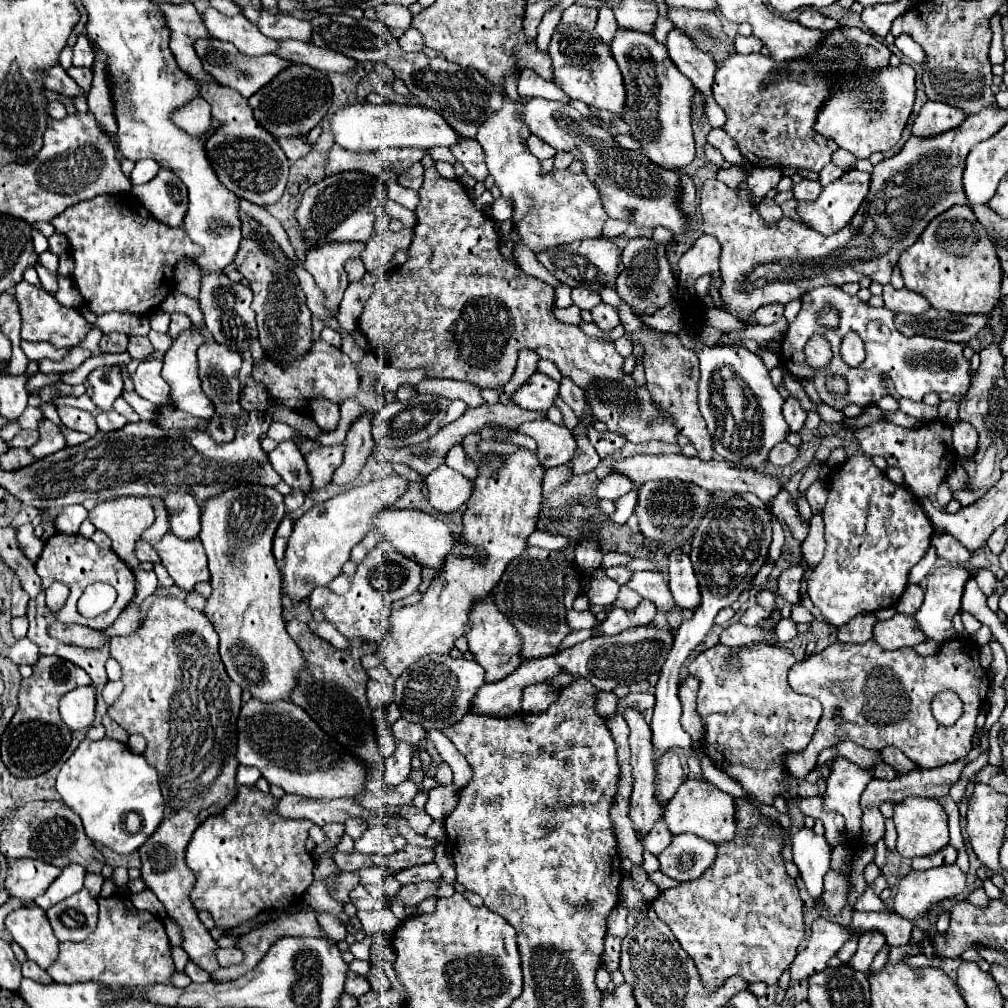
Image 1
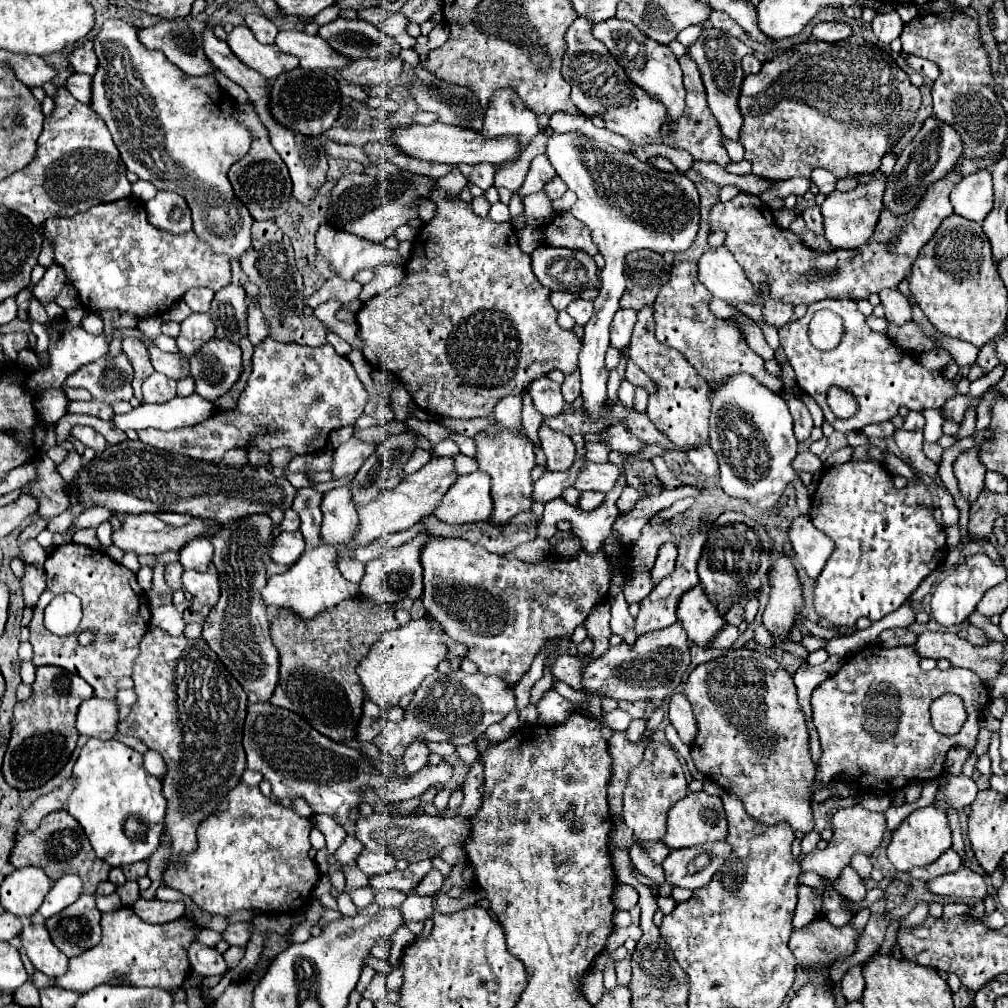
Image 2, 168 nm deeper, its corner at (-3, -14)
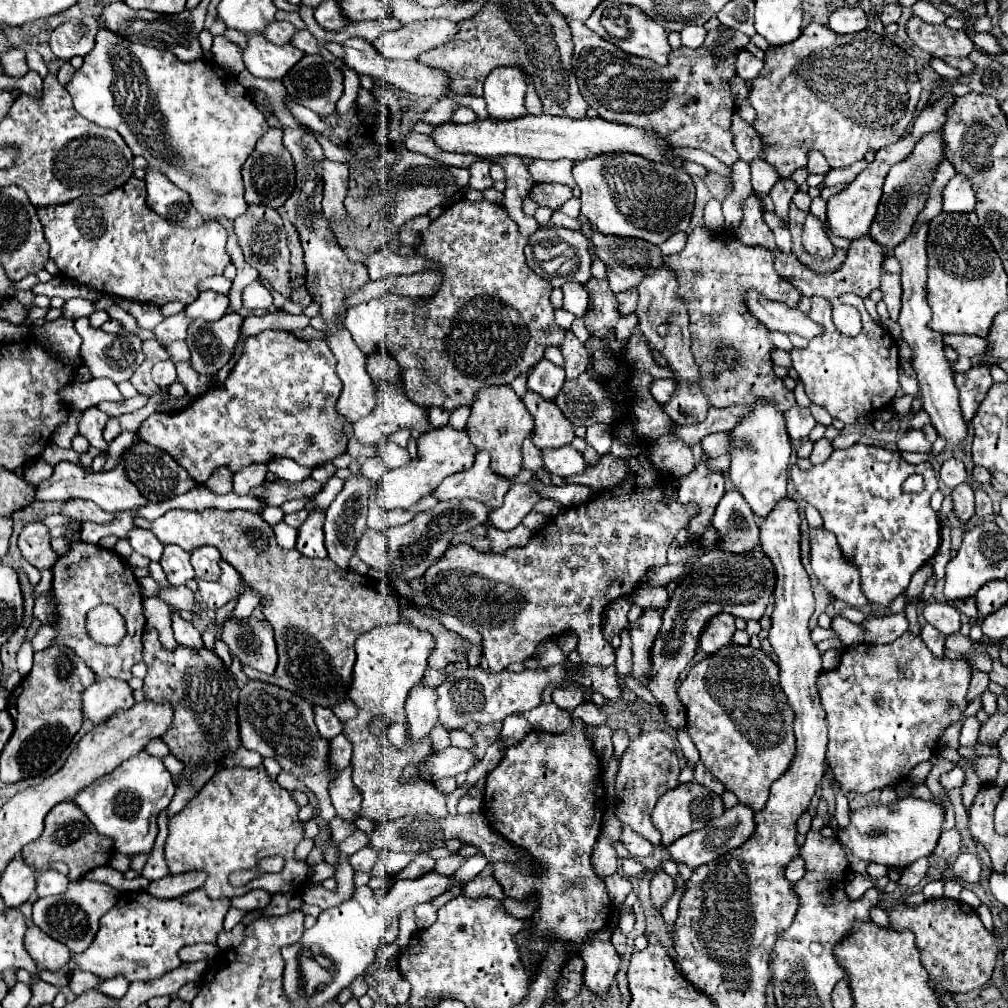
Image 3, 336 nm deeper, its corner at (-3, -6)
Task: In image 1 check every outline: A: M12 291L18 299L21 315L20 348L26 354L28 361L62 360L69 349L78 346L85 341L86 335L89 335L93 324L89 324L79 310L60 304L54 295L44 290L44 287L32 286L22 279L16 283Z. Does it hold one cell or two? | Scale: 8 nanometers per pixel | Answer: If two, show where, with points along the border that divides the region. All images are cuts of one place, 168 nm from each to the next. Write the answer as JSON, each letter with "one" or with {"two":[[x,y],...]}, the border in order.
{"A":{"two":[[22,340],[45,341],[55,348],[68,349]]}}

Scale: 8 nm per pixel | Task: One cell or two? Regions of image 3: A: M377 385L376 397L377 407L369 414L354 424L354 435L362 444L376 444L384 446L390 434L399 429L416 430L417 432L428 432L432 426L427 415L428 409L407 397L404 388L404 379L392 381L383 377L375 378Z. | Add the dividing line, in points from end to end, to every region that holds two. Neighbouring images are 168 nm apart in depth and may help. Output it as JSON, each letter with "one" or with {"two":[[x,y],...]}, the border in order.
{"A":"one"}

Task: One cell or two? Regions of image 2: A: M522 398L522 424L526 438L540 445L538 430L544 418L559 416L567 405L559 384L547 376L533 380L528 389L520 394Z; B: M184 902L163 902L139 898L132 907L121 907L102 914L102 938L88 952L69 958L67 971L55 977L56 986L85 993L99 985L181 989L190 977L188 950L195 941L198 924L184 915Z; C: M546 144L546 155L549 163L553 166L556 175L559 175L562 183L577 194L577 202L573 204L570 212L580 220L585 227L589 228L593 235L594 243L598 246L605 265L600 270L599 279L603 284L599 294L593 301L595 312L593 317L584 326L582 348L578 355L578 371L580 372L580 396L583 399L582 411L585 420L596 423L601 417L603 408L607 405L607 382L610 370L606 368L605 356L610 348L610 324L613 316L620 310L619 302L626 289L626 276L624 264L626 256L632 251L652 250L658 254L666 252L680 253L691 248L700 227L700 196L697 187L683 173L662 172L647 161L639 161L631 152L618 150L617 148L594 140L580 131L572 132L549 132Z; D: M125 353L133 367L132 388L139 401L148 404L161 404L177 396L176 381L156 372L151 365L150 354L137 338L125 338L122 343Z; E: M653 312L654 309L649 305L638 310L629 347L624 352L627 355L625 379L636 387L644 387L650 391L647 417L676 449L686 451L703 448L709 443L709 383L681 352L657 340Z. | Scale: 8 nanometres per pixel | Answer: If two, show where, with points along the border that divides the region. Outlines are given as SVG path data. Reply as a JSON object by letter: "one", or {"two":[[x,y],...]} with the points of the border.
{"A":{"two":[[527,389],[526,391],[532,399],[532,404],[544,417]]},"B":{"two":[[132,907],[148,923],[164,923],[184,915]]},"C":"one","D":{"two":[[153,370],[141,385],[143,401]]},"E":{"two":[[627,355],[653,383],[655,390],[650,393]]}}

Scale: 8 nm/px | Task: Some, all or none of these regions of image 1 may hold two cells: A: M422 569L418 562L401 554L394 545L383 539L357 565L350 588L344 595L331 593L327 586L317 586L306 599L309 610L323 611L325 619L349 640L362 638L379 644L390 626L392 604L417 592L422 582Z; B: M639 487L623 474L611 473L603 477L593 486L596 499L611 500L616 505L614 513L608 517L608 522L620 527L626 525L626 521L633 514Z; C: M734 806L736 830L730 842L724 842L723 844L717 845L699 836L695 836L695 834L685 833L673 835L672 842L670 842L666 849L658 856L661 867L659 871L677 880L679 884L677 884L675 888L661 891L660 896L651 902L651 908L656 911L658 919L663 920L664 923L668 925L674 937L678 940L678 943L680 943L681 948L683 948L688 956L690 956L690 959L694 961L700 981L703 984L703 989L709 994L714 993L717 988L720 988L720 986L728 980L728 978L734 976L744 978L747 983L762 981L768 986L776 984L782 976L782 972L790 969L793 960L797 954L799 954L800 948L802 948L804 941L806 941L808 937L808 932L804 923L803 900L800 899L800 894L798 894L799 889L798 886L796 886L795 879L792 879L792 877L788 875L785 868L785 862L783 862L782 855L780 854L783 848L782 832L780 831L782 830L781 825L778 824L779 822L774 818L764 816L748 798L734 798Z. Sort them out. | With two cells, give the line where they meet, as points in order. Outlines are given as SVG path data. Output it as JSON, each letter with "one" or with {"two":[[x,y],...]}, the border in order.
{"A":"one","B":{"two":[[635,487],[632,487],[614,502]]},"C":{"two":[[718,845],[713,861],[703,873],[698,877],[679,883]]}}

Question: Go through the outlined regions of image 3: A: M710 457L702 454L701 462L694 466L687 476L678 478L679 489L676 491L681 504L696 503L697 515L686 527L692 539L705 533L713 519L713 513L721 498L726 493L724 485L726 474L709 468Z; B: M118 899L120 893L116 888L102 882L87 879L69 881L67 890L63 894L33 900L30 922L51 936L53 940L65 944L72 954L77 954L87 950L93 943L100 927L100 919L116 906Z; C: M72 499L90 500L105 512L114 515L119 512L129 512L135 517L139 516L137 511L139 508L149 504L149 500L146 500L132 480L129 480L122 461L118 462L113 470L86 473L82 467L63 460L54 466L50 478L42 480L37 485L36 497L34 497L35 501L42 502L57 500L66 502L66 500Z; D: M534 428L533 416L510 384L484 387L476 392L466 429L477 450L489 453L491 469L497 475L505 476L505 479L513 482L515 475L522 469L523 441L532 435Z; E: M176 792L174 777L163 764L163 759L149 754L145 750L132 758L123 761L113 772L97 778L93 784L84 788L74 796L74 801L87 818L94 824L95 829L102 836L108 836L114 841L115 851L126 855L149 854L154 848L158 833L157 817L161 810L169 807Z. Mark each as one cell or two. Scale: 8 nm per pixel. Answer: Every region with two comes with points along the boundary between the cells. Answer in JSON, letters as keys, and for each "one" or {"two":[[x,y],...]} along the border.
{"A":"one","B":"one","C":"one","D":"one","E":"one"}

